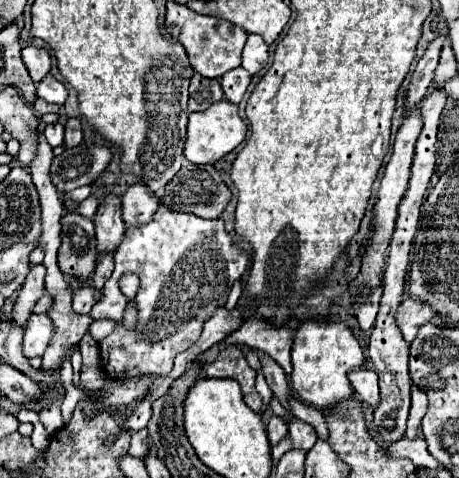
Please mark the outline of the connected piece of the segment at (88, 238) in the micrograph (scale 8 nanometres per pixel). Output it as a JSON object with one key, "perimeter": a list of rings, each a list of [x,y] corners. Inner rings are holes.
{"perimeter":[[[76,211],[62,217],[62,245],[58,249],[58,265],[64,275],[90,277],[96,265],[94,225]]]}

